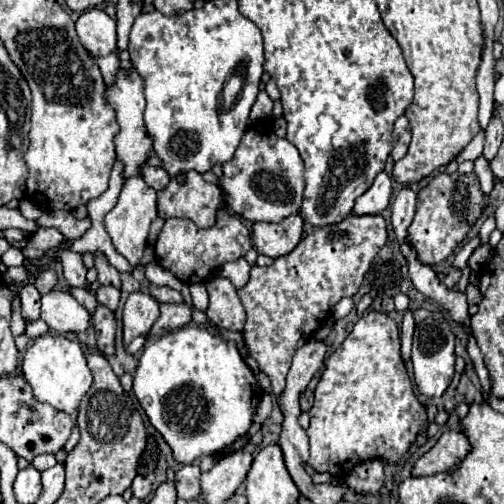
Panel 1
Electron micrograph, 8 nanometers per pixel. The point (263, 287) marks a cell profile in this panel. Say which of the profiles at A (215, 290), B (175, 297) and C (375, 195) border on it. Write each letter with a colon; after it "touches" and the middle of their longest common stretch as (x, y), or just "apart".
A: touches (243, 307)
B: apart
C: touches (366, 214)

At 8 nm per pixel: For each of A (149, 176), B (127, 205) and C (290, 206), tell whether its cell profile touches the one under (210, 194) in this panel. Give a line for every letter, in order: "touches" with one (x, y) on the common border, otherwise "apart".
A: touches (165, 186)
B: touches (156, 203)
C: touches (221, 195)

